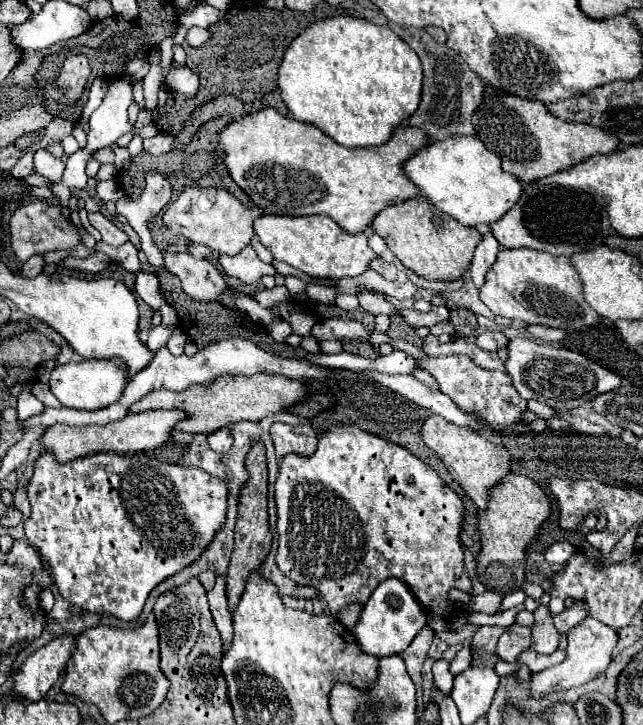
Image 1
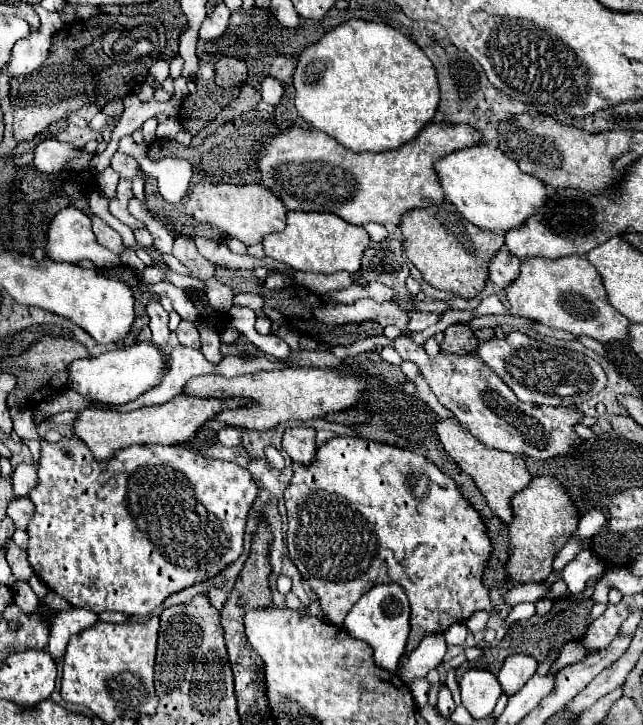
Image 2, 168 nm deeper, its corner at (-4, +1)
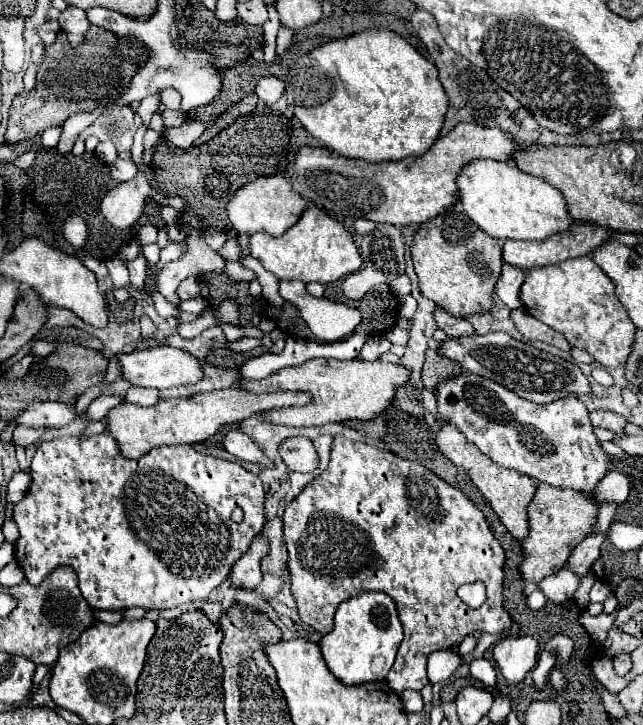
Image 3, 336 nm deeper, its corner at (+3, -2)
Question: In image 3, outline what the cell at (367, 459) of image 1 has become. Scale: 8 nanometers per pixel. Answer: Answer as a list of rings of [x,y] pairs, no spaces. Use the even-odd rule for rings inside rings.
[[[334,436],[326,472],[322,472],[290,504],[286,504],[282,520],[292,580],[290,588],[296,596],[298,614],[304,624],[326,634],[332,628],[332,618],[338,606],[366,590],[386,592],[396,600],[404,640],[386,678],[396,694],[402,694],[408,688],[422,690],[428,684],[426,658],[430,652],[446,650],[448,646],[462,642],[466,634],[500,634],[512,624],[508,610],[502,606],[504,550],[500,542],[490,532],[482,512],[470,502],[470,498],[466,498],[466,494],[458,492],[458,488],[450,486],[416,462],[404,460],[370,444]],[[472,582],[482,582],[486,586],[488,598],[478,610],[466,606],[456,594],[460,586]]]

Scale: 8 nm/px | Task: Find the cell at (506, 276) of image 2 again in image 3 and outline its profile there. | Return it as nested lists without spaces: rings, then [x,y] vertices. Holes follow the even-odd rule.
[[[504,262],[494,292],[498,294],[498,298],[500,298],[508,308],[520,308],[522,302],[520,302],[520,298],[518,298],[518,292],[520,292],[522,282],[524,282],[524,270],[520,270],[520,268],[510,266],[510,264]]]

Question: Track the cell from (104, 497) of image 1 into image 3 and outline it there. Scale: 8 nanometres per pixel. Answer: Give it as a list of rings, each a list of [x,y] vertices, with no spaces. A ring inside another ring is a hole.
[[[98,434],[98,436],[86,438],[86,440],[80,436],[54,438],[54,440],[38,444],[36,454],[32,458],[32,466],[30,466],[30,476],[32,476],[32,486],[30,486],[28,494],[24,496],[24,500],[20,500],[14,506],[14,516],[12,516],[20,530],[20,538],[18,538],[16,550],[14,550],[16,562],[22,566],[26,580],[34,586],[44,582],[44,578],[50,576],[60,566],[70,566],[76,572],[78,588],[80,588],[82,596],[86,598],[86,602],[92,606],[92,610],[118,612],[118,610],[126,610],[126,608],[134,608],[134,606],[162,610],[162,608],[174,608],[184,602],[204,600],[220,582],[224,582],[228,578],[234,562],[246,554],[250,542],[264,526],[264,490],[262,490],[260,478],[256,474],[244,470],[236,462],[220,460],[214,456],[204,456],[186,444],[160,446],[160,448],[150,450],[148,454],[144,454],[138,460],[128,460],[128,458],[120,456],[116,442],[108,434]],[[234,508],[242,508],[242,512],[244,512],[244,520],[240,524],[232,522],[232,518],[230,518]]]

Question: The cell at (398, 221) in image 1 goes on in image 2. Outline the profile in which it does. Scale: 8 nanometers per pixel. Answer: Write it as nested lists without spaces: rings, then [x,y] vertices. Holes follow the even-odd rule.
[[[439,203],[435,207],[413,209],[405,213],[401,219],[401,231],[405,239],[405,253],[409,261],[423,273],[423,279],[433,289],[449,291],[463,299],[473,299],[485,289],[489,263],[505,245],[503,235],[469,223],[451,203]]]

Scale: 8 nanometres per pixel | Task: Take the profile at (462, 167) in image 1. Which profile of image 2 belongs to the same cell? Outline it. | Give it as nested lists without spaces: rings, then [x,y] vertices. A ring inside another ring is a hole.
[[[489,145],[455,151],[453,155],[439,159],[435,169],[441,185],[445,187],[447,199],[457,207],[457,211],[473,225],[495,233],[507,233],[515,227],[521,227],[549,199],[547,187],[541,179],[523,173],[519,165],[501,149],[493,149]]]

